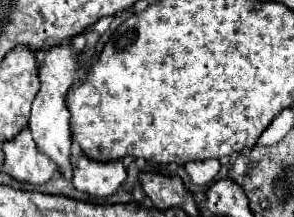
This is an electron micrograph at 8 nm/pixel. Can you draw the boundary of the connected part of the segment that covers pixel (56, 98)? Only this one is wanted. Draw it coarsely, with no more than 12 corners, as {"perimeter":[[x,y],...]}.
{"perimeter":[[63,43],[39,71],[29,129],[65,179],[71,129],[65,95],[79,69]]}

